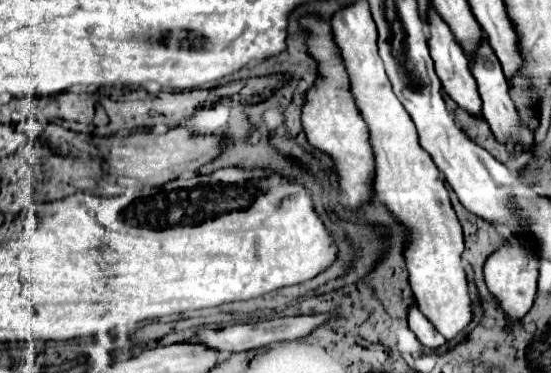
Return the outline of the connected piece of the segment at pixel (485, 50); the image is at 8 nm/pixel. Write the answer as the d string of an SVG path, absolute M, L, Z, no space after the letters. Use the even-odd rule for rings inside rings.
M481 38L481 46L477 46L473 58L471 58L471 72L473 78L477 80L477 90L483 102L483 118L489 122L493 134L497 136L497 140L505 142L505 144L513 144L513 142L523 142L529 146L529 142L533 142L533 134L523 128L521 118L513 106L513 100L509 98L509 86L505 80L505 74L501 70L501 64L497 62L497 56L493 54L493 48L487 44L487 38Z

